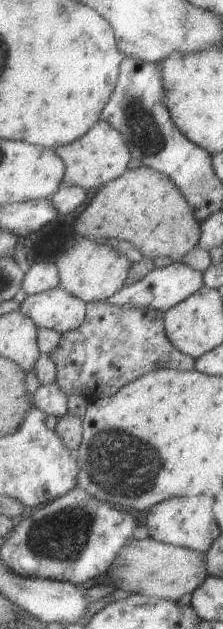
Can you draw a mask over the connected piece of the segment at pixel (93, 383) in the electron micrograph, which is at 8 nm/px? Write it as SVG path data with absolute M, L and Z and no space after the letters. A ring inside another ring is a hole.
M106 300L89 303L85 323L80 328L62 334L58 345L47 354L57 364L57 383L65 390L65 393L89 397L89 403L109 397L109 395L114 396L121 391L121 388L125 388L127 384L138 380L150 371L161 368L191 371L196 369L197 363L193 356L183 353L170 340L166 331L165 312L153 308L109 304Z

